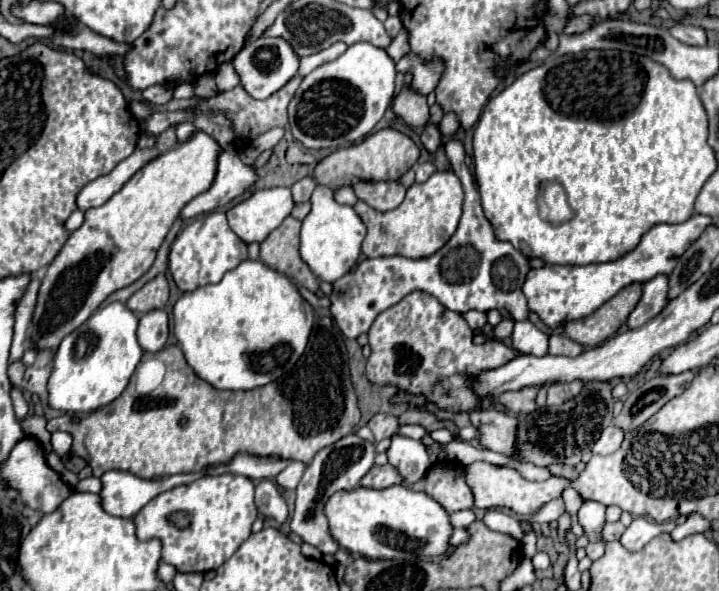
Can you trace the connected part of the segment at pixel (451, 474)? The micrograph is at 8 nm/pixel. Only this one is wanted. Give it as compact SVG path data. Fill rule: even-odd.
M438 462L430 468L426 478L412 486L414 490L422 490L432 496L446 512L472 508L472 492L464 480L464 468L458 464Z

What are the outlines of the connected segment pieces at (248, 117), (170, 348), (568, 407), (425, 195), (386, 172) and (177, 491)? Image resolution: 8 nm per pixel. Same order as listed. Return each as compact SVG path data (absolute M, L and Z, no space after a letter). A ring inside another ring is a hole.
M294 76L284 88L280 88L280 92L272 94L266 100L256 100L252 96L248 96L248 92L244 92L242 84L238 84L236 88L228 90L228 92L220 92L214 98L208 98L204 104L200 104L200 110L222 110L226 112L232 122L234 122L234 132L236 132L236 148L244 148L248 146L258 134L264 134L266 130L274 128L274 126L286 126L288 124L288 104L292 100L292 96L296 94L296 88L300 86L302 76Z
M330 316L316 318L308 348L288 376L254 390L216 390L214 386L196 376L196 372L188 366L182 350L176 344L168 344L164 346L164 350L158 350L154 354L144 354L144 358L158 358L166 366L166 376L154 392L140 396L132 378L122 396L116 398L112 404L92 414L78 414L76 420L72 414L64 414L48 422L48 430L62 430L74 436L72 452L84 458L94 470L94 476L98 478L108 470L126 470L140 478L200 472L206 466L216 466L232 460L238 452L248 452L256 456L274 454L286 460L300 460L308 464L316 452L348 436L356 428L356 418L360 422L358 400L350 382L346 342L340 328L336 328Z
M586 382L582 386L582 392L578 396L574 396L572 400L564 402L562 406L546 406L546 408L538 408L534 412L528 414L520 414L516 416L520 420L518 428L516 428L516 462L530 462L534 466L550 466L550 464L578 464L582 454L586 454L592 444L600 438L602 430L608 428L612 424L612 406L614 406L614 398L612 398L612 382Z
M436 172L424 184L414 182L406 192L404 202L390 212L378 212L370 208L366 202L358 200L354 210L368 228L368 234L362 242L362 252L366 254L366 258L398 254L418 260L432 256L456 232L462 214L462 200L464 200L464 190L454 172Z
M384 128L378 130L370 136L366 136L360 144L348 146L348 148L340 148L336 152L332 152L330 156L322 158L316 168L314 168L314 180L322 186L328 188L342 188L342 186L350 186L358 180L398 180L406 170L412 168L412 164L418 160L418 146L402 132L394 130L394 128Z
M220 474L220 476L202 476L192 484L176 486L168 492L158 494L136 514L134 524L136 524L136 536L140 540L158 538L162 542L162 562L172 564L178 572L202 572L204 574L208 570L216 570L236 552L236 548L240 548L240 544L250 536L254 514L258 518L258 510L254 506L254 484L244 476ZM174 512L186 512L190 516L190 524L186 528L172 526L170 516Z

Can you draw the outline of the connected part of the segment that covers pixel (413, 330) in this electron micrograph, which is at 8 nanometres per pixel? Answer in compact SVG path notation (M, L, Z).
M412 292L396 306L384 310L368 330L368 344L372 354L366 374L372 384L408 390L408 394L424 396L438 410L454 414L484 408L482 398L470 388L470 380L484 370L504 366L516 356L498 338L474 344L474 332L468 328L464 316L444 308L426 292Z

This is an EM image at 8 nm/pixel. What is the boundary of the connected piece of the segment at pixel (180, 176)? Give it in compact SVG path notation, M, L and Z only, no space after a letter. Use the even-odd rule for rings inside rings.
M196 130L186 142L176 142L174 148L162 152L154 160L150 160L144 168L140 168L124 186L118 190L104 206L90 208L84 212L82 226L72 232L58 252L58 256L48 266L48 272L42 280L38 302L34 310L34 336L38 350L56 350L64 336L74 332L88 316L116 290L126 288L134 280L138 280L152 266L156 252L168 234L172 222L178 218L180 210L198 194L206 192L216 176L216 164L222 146L206 132Z

